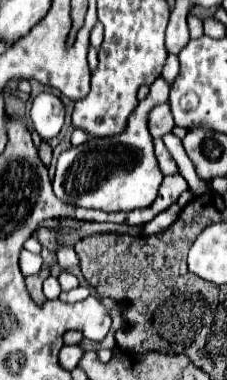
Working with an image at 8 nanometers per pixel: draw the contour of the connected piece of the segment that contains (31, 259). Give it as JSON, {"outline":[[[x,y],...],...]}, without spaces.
{"outline":[[[23,250],[23,252],[21,252],[21,258],[19,258],[19,266],[21,266],[23,276],[35,274],[35,272],[39,272],[39,268],[41,268],[41,256]]]}

